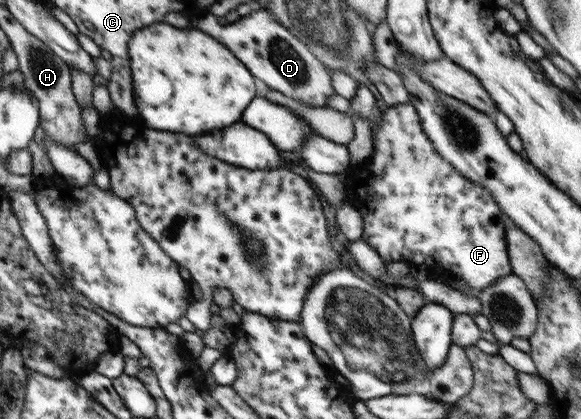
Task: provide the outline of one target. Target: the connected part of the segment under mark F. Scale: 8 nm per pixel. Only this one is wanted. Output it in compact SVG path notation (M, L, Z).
M411 103L397 104L389 106L385 112L383 112L382 121L378 126L371 127L374 151L368 158L369 160L365 164L367 172L369 172L366 180L354 180L349 179L345 185L347 188L347 196L351 198L351 204L359 214L361 214L364 222L364 231L362 240L375 250L375 253L383 259L385 262L394 263L399 261L410 262L415 250L421 250L425 252L427 256L431 256L435 264L439 264L449 271L451 275L457 275L461 279L465 280L467 286L471 287L475 293L491 287L494 282L497 282L503 277L513 275L511 272L511 264L509 262L509 254L507 254L507 240L505 240L505 230L503 230L504 213L494 202L493 197L476 182L471 182L468 178L465 178L460 172L457 172L450 162L447 162L435 149L433 143L429 140L429 137L425 134L423 127L421 126L421 119L417 116L417 111Z

